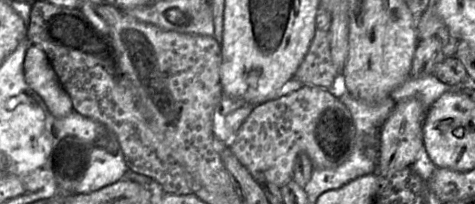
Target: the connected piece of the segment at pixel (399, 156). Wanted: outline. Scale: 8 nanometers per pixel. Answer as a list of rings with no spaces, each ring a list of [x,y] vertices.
[[[409,98],[395,104],[380,130],[380,149],[377,160],[377,175],[386,176],[408,166],[412,166],[419,151],[424,147],[423,124],[428,109],[415,98]]]

